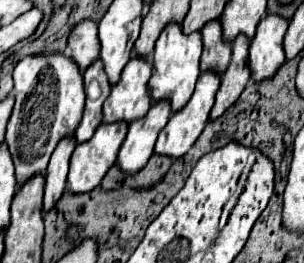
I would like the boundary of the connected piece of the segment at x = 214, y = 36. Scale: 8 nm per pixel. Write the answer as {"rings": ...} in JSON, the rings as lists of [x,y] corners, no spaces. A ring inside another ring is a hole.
{"rings":[[[220,19],[208,21],[208,25],[202,27],[202,39],[204,39],[204,53],[200,61],[200,69],[216,69],[224,73],[230,61],[232,53],[232,41],[226,41],[222,35],[222,25]]]}

